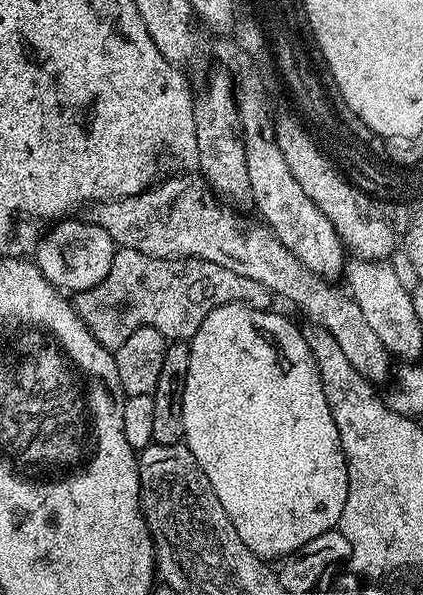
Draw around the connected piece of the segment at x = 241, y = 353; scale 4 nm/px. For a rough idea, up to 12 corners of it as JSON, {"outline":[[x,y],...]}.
{"outline":[[212,308],[184,444],[240,540],[335,529],[346,457],[305,333]]}

